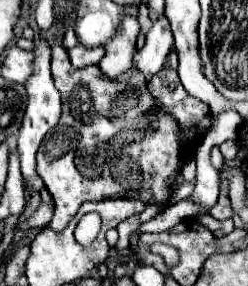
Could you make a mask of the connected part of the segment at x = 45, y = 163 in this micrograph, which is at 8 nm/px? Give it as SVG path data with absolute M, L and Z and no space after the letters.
M55 22L51 32L51 44L53 44L51 72L53 72L53 82L61 92L63 112L57 126L51 132L47 132L37 152L39 176L43 178L55 202L51 228L63 230L77 214L79 206L87 200L97 202L121 196L121 198L141 200L147 204L157 202L159 206L167 206L171 198L171 186L181 176L181 166L183 166L179 124L175 122L175 118L171 118L171 114L153 108L151 94L145 88L147 80L143 78L143 74L139 74L139 70L135 70L135 66L129 70L129 74L121 74L119 78L107 78L95 64L85 68L73 68L73 64L69 62L69 54L63 48L63 34L65 34L65 22Z

